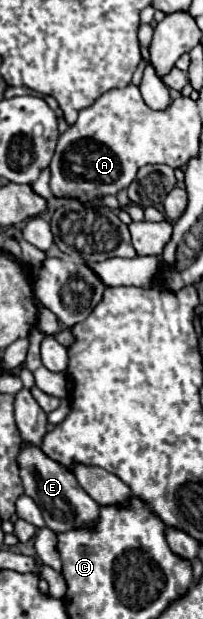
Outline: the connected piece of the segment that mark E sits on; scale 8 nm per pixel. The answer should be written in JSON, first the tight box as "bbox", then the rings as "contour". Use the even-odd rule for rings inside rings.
{"bbox":[16,443,98,533],"contour":[[[22,443],[20,453],[16,455],[16,461],[20,467],[24,493],[36,501],[46,525],[52,531],[60,533],[60,531],[68,531],[82,525],[92,525],[98,519],[98,503],[80,487],[74,473],[62,467],[58,461],[50,459],[38,445]]]}

